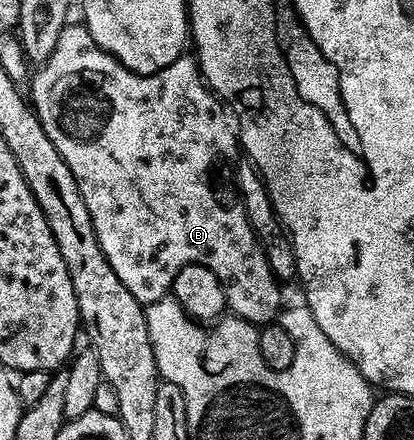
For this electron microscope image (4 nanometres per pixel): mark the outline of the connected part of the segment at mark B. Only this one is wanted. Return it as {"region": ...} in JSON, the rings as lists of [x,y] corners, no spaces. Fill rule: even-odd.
{"region":[[[69,22],[59,34],[59,40],[55,45],[55,50],[51,51],[49,60],[43,61],[36,69],[37,73],[33,76],[33,81],[27,88],[27,96],[33,106],[33,112],[39,118],[47,138],[51,138],[55,150],[67,162],[67,170],[75,178],[75,186],[79,186],[79,194],[83,194],[83,202],[87,202],[87,214],[91,214],[91,226],[95,226],[95,234],[99,238],[99,246],[115,274],[119,274],[119,282],[135,294],[135,298],[142,306],[148,306],[155,303],[156,300],[162,300],[164,296],[172,289],[175,274],[188,264],[205,264],[219,278],[219,282],[225,291],[225,302],[228,311],[240,320],[245,320],[248,324],[264,326],[270,322],[276,321],[283,308],[281,303],[281,288],[276,276],[274,276],[271,266],[261,249],[261,243],[257,241],[257,235],[251,230],[249,219],[245,216],[245,207],[241,201],[241,194],[237,190],[237,181],[235,179],[235,168],[231,163],[236,161],[239,156],[239,136],[236,131],[229,129],[229,124],[225,121],[225,112],[222,101],[211,91],[208,84],[205,83],[201,68],[192,55],[183,54],[175,58],[163,70],[155,74],[140,76],[127,66],[119,63],[115,57],[107,50],[103,50],[91,38],[91,34],[86,30],[84,23]]]}

